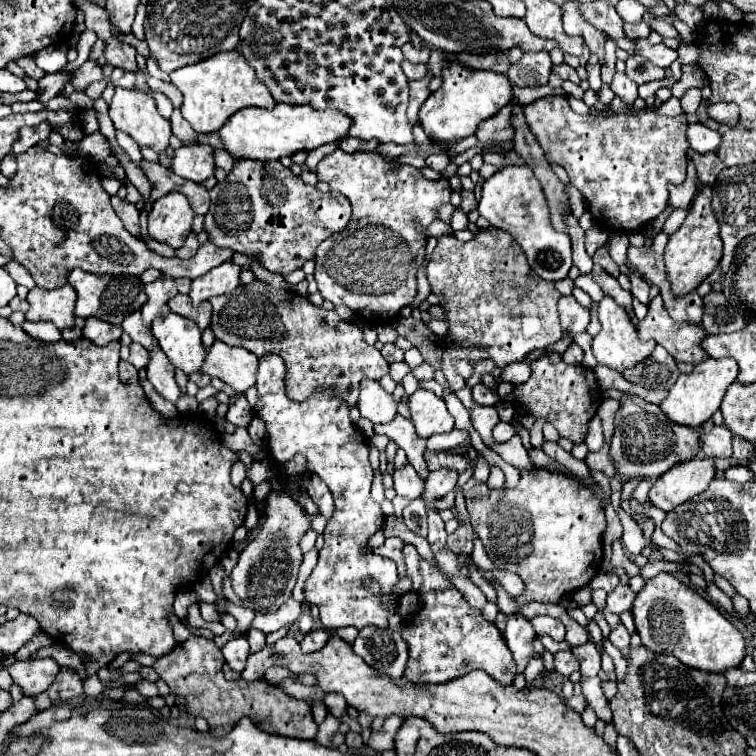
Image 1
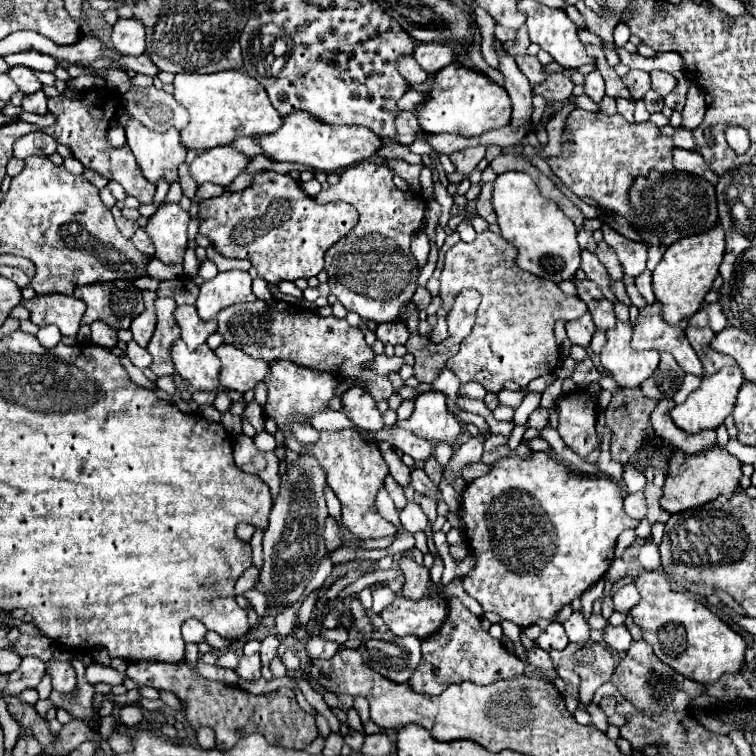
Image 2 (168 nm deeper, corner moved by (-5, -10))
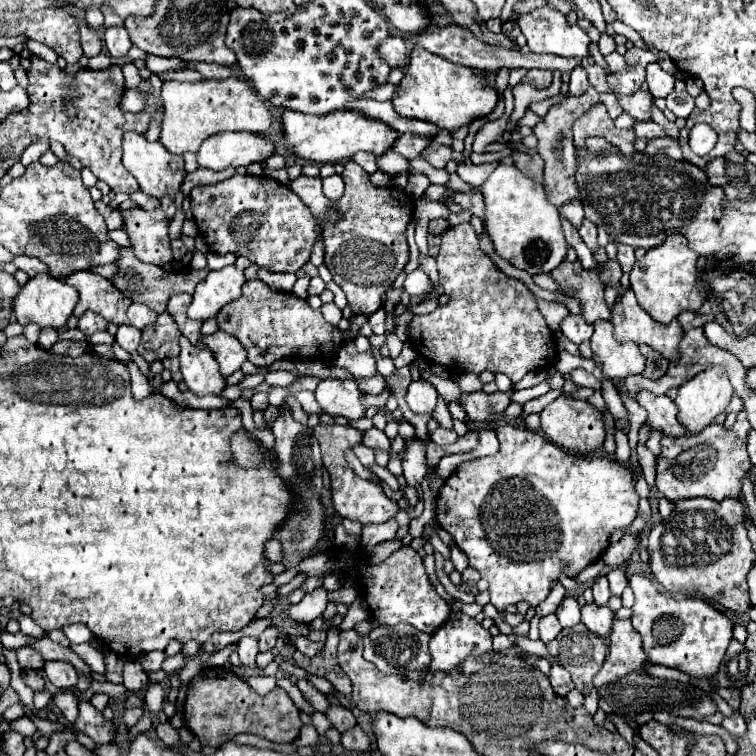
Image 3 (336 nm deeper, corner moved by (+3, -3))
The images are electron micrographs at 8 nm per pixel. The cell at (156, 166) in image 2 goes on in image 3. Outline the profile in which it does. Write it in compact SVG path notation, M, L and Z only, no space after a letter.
M124 132L124 156L122 162L126 166L126 170L138 180L140 190L148 196L154 198L162 198L164 194L172 196L178 192L182 178L184 178L184 160L178 154L168 152L158 140L156 142L148 142L144 134L138 132Z

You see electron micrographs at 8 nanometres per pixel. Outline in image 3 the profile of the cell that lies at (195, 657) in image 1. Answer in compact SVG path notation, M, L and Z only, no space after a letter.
M208 668L194 676L184 702L184 722L202 744L214 748L240 732L252 732L272 742L294 742L302 728L300 710L282 688L274 688L266 696L260 696L226 668Z

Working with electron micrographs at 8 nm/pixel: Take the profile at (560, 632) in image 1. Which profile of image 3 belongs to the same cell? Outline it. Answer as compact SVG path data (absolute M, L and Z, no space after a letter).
M548 614L548 616L544 616L540 620L540 640L544 644L554 640L560 634L560 630L562 630L562 626L560 626L560 622L558 622L558 618L554 614Z

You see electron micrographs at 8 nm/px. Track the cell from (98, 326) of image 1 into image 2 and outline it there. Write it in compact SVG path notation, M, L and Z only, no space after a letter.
M92 323L92 341L100 347L114 347L118 343L118 337L116 337L116 331L112 331L112 327L108 327L106 323Z

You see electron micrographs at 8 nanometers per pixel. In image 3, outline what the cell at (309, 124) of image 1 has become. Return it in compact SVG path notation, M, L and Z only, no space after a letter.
M284 110L282 114L282 140L286 142L288 150L296 158L304 158L314 164L336 164L342 162L356 152L374 152L374 154L384 154L390 146L392 140L396 140L398 132L390 130L384 122L366 118L358 112L332 112L332 116L304 116L292 110Z

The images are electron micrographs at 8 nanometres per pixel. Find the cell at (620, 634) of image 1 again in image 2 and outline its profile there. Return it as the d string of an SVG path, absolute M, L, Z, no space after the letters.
M606 625L606 627L602 629L602 635L604 635L604 643L606 643L610 649L616 649L618 653L628 651L628 647L630 647L630 643L632 643L632 637L630 637L626 625L618 625L618 627Z

